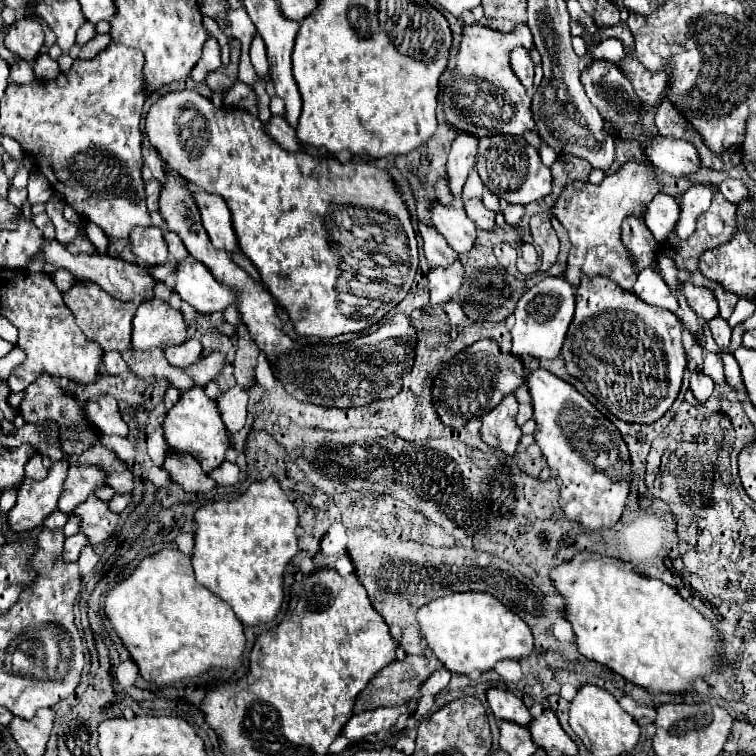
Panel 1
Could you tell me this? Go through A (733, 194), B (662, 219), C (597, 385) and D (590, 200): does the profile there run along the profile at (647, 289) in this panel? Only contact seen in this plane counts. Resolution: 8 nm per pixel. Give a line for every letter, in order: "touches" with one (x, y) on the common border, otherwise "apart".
A: apart
B: apart
C: touches (654, 305)
D: touches (634, 281)

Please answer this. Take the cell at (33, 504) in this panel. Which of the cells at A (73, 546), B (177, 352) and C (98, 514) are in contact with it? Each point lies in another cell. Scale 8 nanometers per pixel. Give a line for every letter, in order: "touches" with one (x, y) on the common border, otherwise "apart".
A: apart
B: apart
C: apart

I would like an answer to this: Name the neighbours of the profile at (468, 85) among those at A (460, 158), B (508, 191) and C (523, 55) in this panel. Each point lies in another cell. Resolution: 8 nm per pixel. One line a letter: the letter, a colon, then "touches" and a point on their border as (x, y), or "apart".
A: touches (470, 133)
B: touches (514, 134)
C: touches (514, 71)

